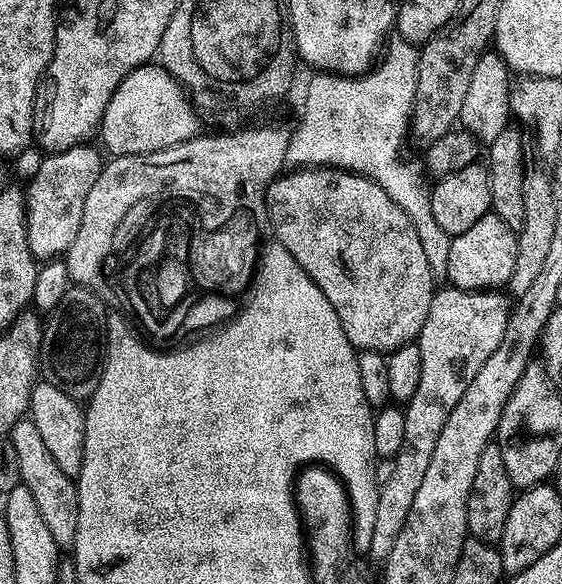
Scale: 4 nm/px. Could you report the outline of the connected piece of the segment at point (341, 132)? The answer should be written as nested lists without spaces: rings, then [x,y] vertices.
[[[395,37],[386,44],[381,58],[371,70],[364,71],[361,75],[312,74],[315,76],[308,81],[307,96],[303,99],[303,120],[300,121],[299,128],[294,128],[291,134],[289,153],[285,153],[285,164],[291,169],[337,167],[341,171],[364,175],[366,179],[372,179],[377,185],[381,185],[381,189],[385,189],[385,193],[389,193],[389,197],[393,197],[393,201],[397,201],[397,205],[405,209],[405,217],[413,221],[413,229],[417,229],[417,237],[421,241],[425,258],[429,261],[432,279],[443,281],[446,280],[449,269],[449,245],[453,237],[445,233],[445,229],[441,229],[441,225],[437,225],[437,220],[433,217],[432,184],[427,183],[429,175],[424,164],[419,164],[415,159],[403,159],[403,142],[407,135],[409,139],[409,132],[412,130],[418,64],[419,51],[416,44],[409,43],[402,37]]]

